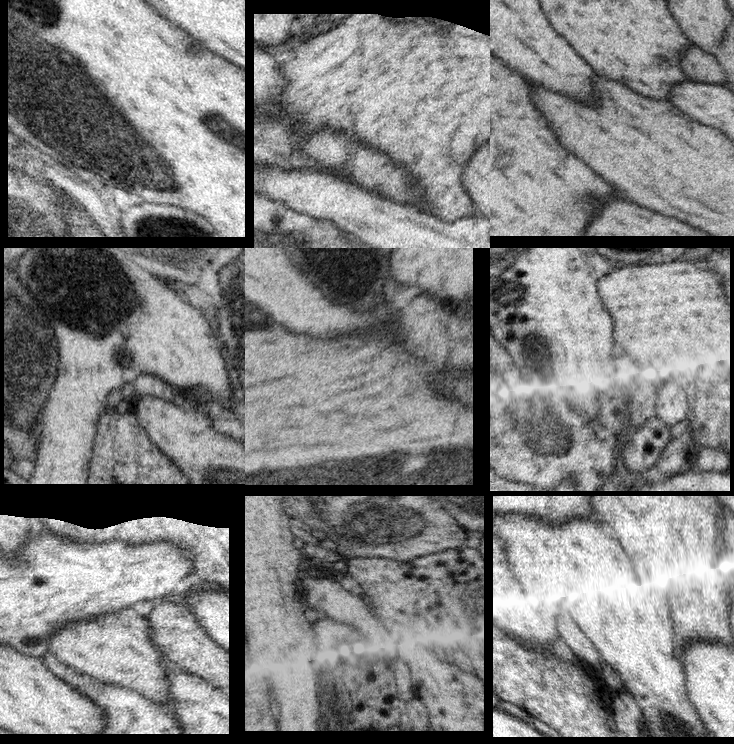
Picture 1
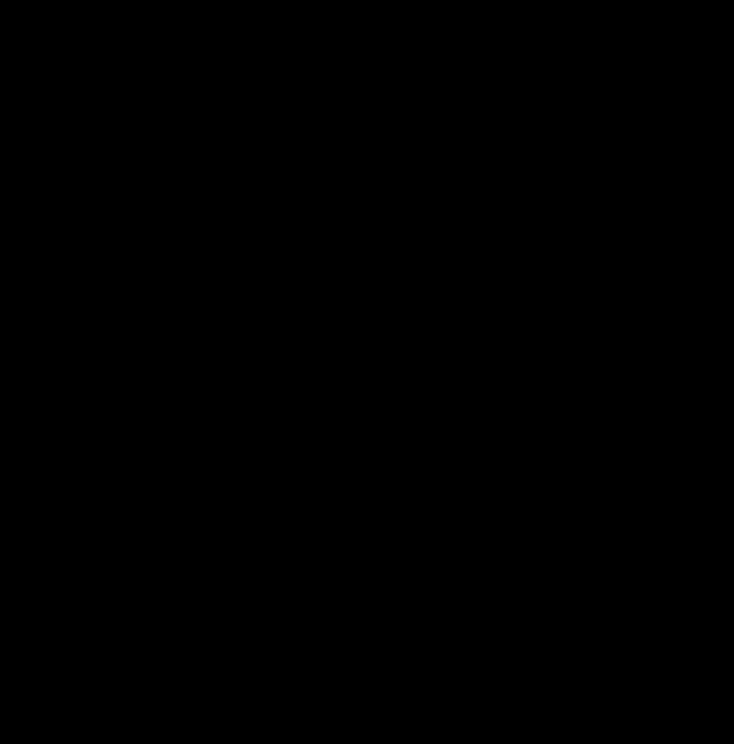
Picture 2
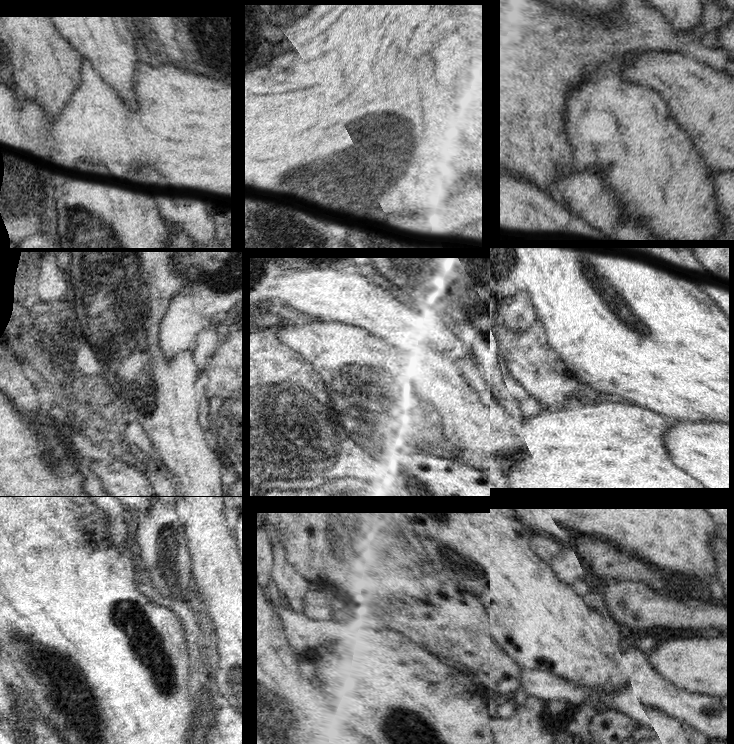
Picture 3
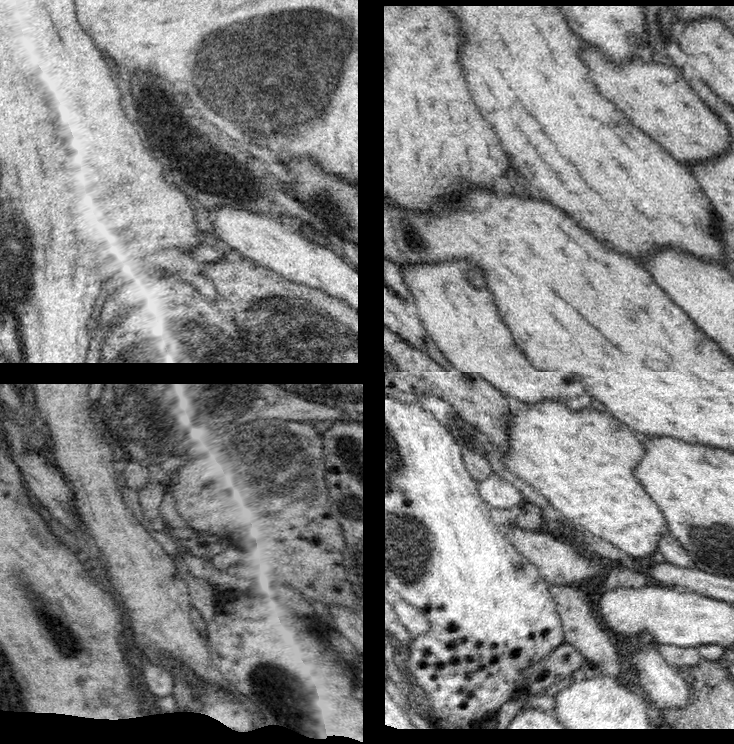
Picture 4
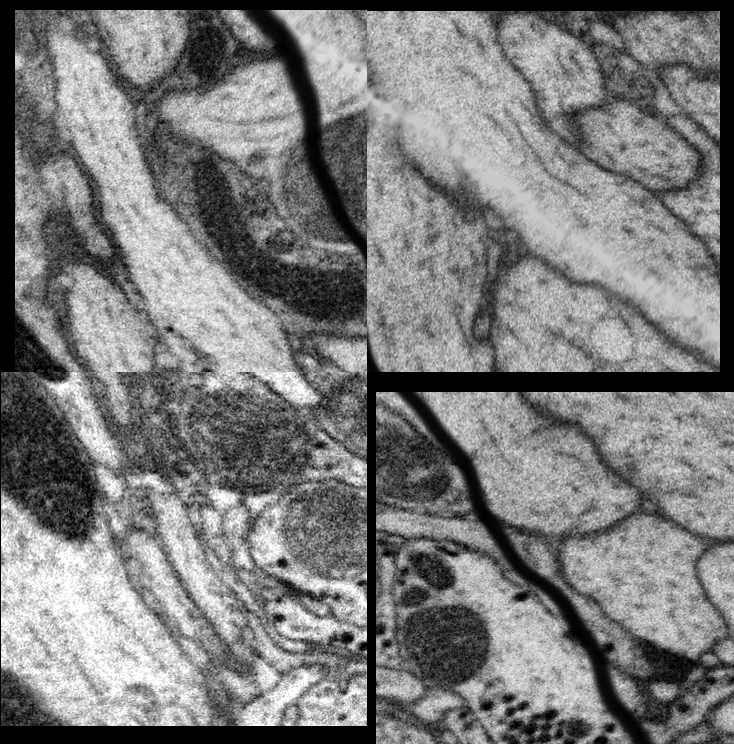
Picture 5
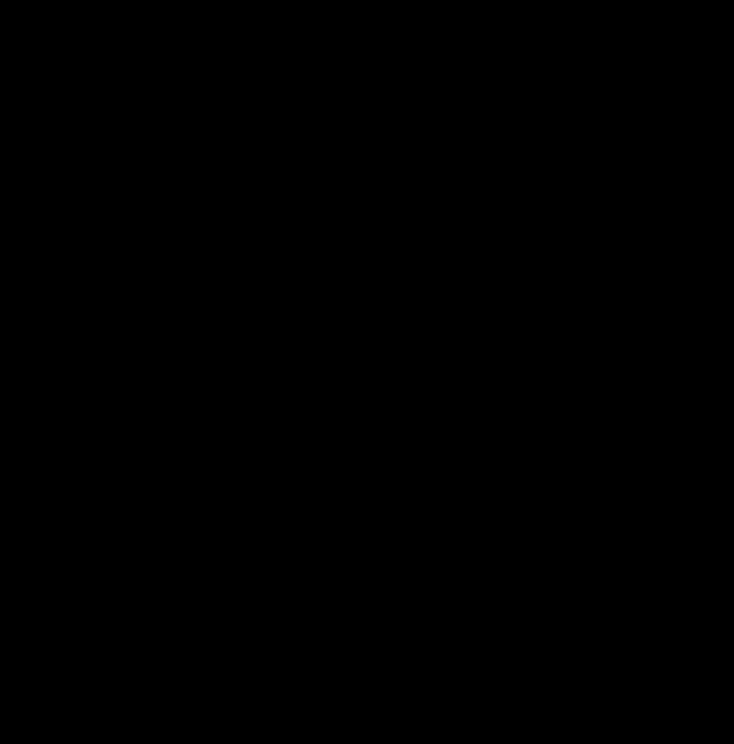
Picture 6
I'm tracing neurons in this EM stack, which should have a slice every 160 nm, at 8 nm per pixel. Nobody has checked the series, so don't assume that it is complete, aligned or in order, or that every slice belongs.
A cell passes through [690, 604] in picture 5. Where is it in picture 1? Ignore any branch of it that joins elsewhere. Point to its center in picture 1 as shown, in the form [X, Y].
[672, 311]

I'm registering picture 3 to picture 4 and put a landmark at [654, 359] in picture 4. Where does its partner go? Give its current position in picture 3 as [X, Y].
[693, 341]

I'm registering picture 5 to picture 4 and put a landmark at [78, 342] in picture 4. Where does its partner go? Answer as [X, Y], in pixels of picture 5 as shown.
[137, 389]

